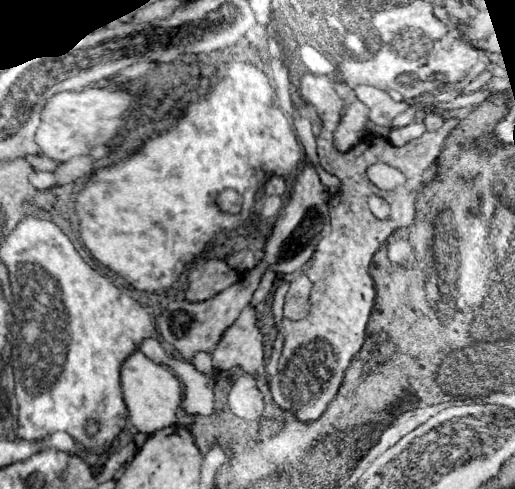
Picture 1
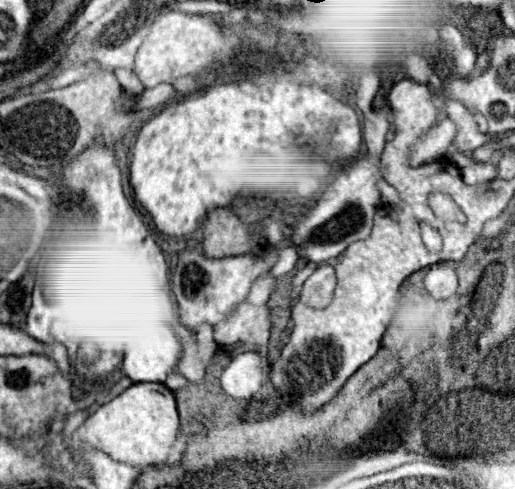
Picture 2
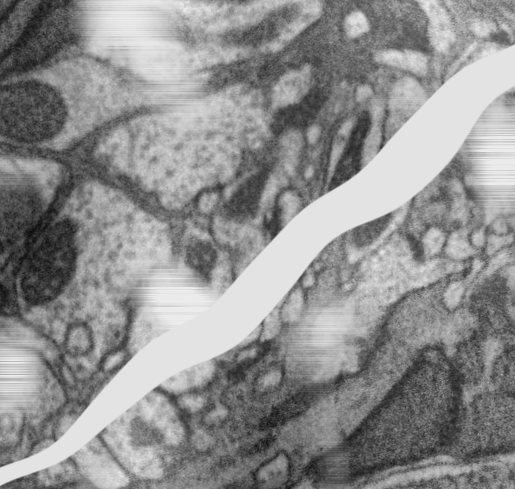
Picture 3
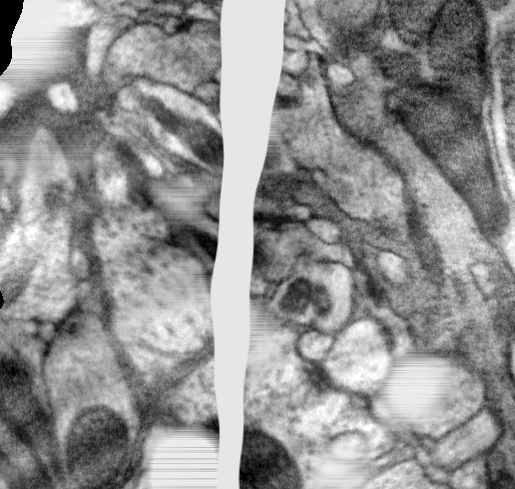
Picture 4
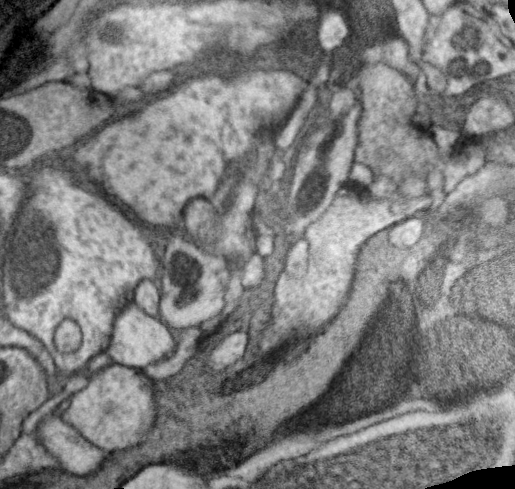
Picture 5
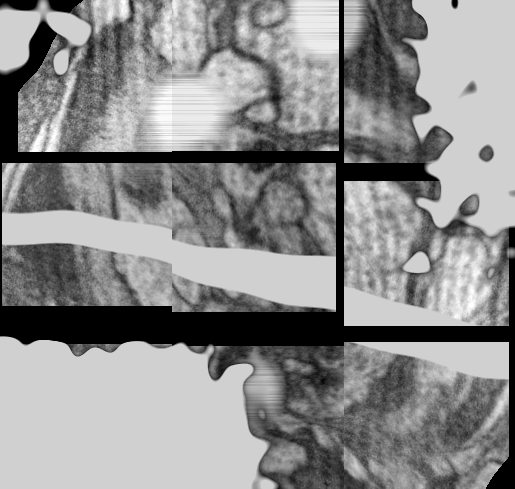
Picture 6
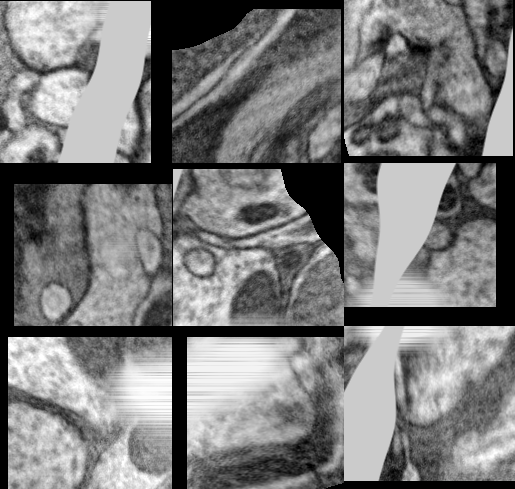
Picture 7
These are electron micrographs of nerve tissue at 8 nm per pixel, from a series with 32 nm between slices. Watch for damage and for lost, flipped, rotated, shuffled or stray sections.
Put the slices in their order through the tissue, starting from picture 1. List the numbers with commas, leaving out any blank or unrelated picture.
1, 2, 6, 7, 5, 4, 3

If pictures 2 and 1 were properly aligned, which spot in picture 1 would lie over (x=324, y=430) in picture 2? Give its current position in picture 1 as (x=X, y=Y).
(x=333, y=425)

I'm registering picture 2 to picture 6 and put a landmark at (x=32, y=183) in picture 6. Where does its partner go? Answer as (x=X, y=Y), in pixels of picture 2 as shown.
(x=383, y=447)

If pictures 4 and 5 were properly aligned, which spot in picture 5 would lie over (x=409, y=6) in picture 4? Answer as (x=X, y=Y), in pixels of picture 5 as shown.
(x=486, y=283)

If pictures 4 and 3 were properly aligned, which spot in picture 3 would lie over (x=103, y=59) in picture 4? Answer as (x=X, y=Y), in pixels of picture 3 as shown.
(x=398, y=68)

